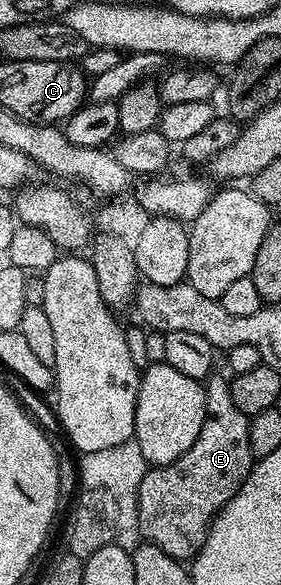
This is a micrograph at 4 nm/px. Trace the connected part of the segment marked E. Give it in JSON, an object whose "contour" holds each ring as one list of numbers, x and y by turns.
{"contour":[[210,375,204,381,205,421,203,430,199,430,199,438,191,446,191,450,187,450,187,454,183,454,175,462,150,467,137,491,135,524,141,527,141,532,145,535,142,537,148,543,159,546,163,554,171,554,171,558,182,562,192,561,197,555,203,546,205,535,209,533,209,525,217,517,217,513,225,507,225,503,241,489,255,463,249,437,251,417,243,414,239,406,235,406,235,398,231,398,229,389,230,381,217,375]]}

